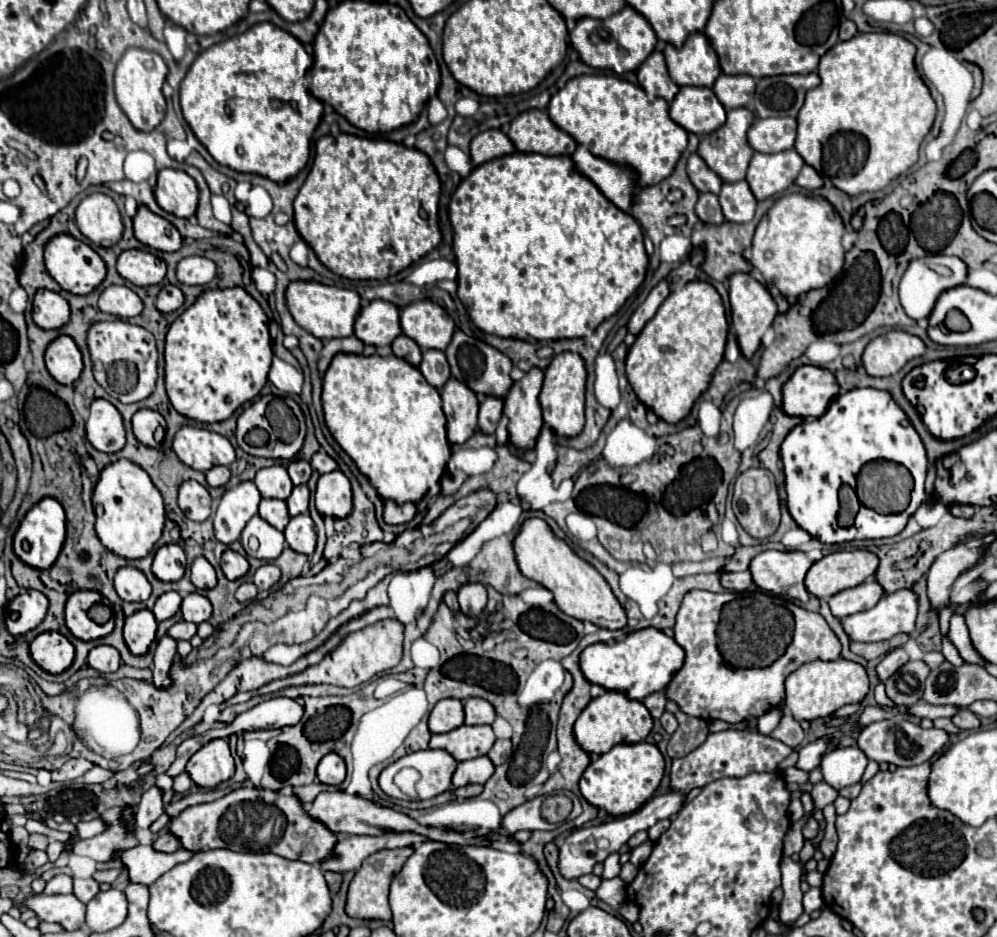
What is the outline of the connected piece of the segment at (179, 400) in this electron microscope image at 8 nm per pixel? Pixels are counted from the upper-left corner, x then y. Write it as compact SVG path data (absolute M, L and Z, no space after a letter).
M241 287L233 289L213 289L201 293L201 297L179 315L167 331L165 339L165 385L171 405L177 413L199 421L217 423L229 419L243 403L259 395L267 383L267 373L271 367L271 337L269 321L261 305Z

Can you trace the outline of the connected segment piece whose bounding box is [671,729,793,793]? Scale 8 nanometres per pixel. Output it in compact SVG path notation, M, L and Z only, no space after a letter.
M739 729L711 733L701 747L697 747L689 755L673 761L671 787L673 787L673 791L689 793L693 787L705 787L707 783L717 781L717 779L725 779L725 777L741 779L755 771L775 771L777 763L781 763L785 757L789 757L791 751L793 751L791 747L787 747L781 741L775 741L767 735L757 735L757 733L739 731Z

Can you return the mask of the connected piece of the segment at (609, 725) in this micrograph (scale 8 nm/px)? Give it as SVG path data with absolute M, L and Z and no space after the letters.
M605 691L601 697L593 699L575 723L575 739L587 753L607 753L617 743L639 743L645 741L653 727L653 717L641 701L629 699L621 691Z

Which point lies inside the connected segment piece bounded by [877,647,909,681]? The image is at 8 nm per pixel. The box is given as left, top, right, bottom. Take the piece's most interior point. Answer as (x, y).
(897, 658)

